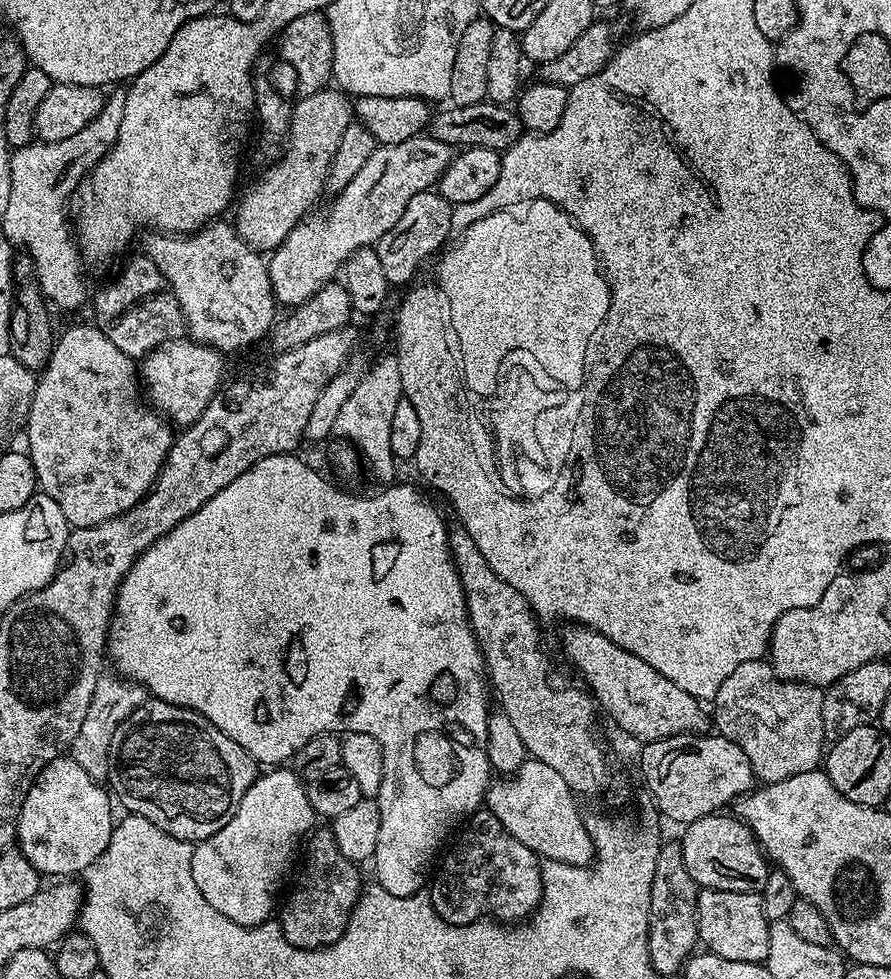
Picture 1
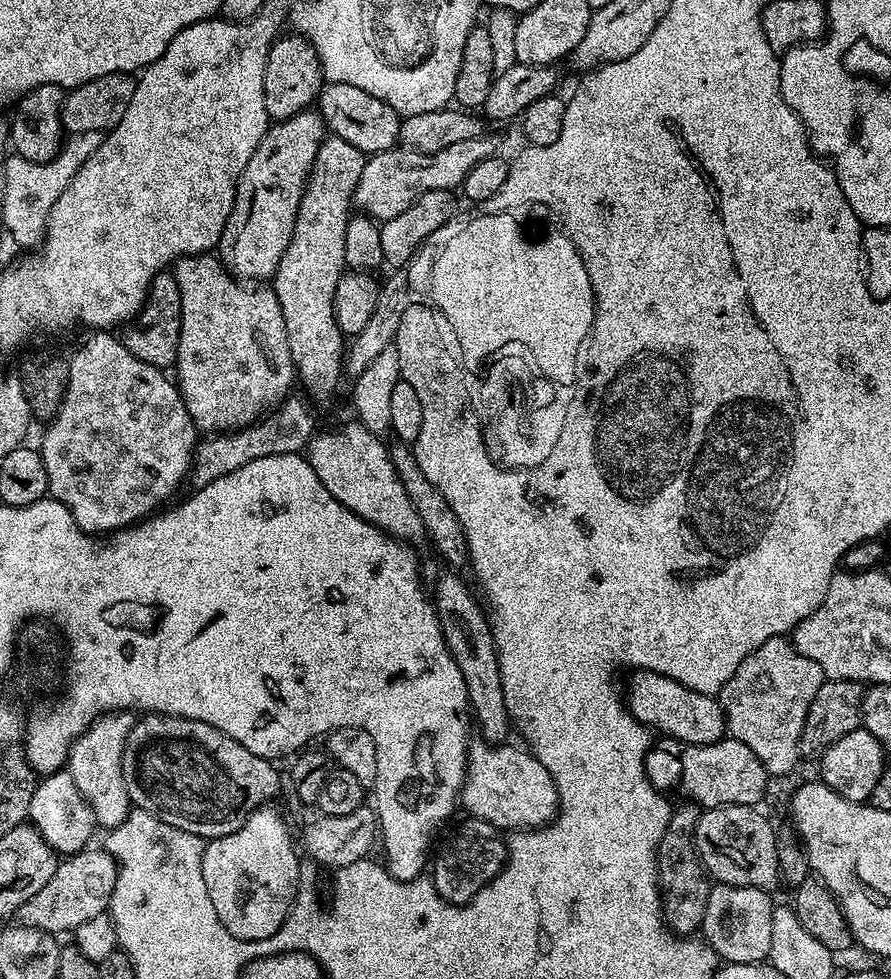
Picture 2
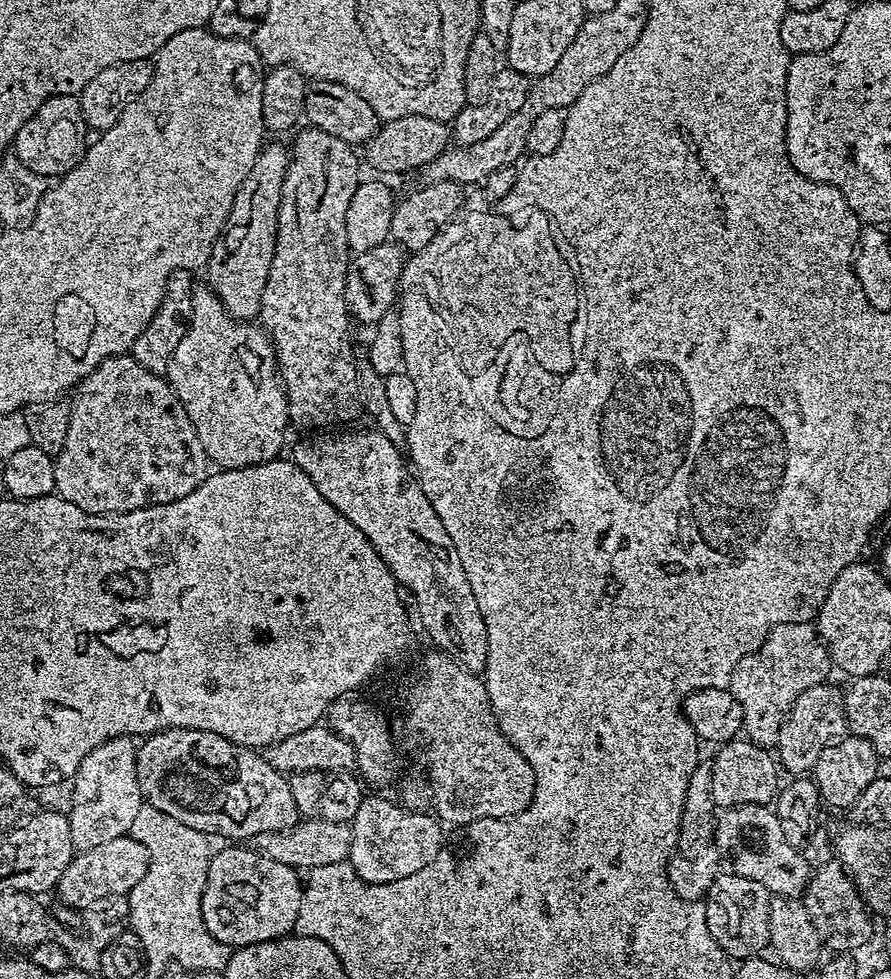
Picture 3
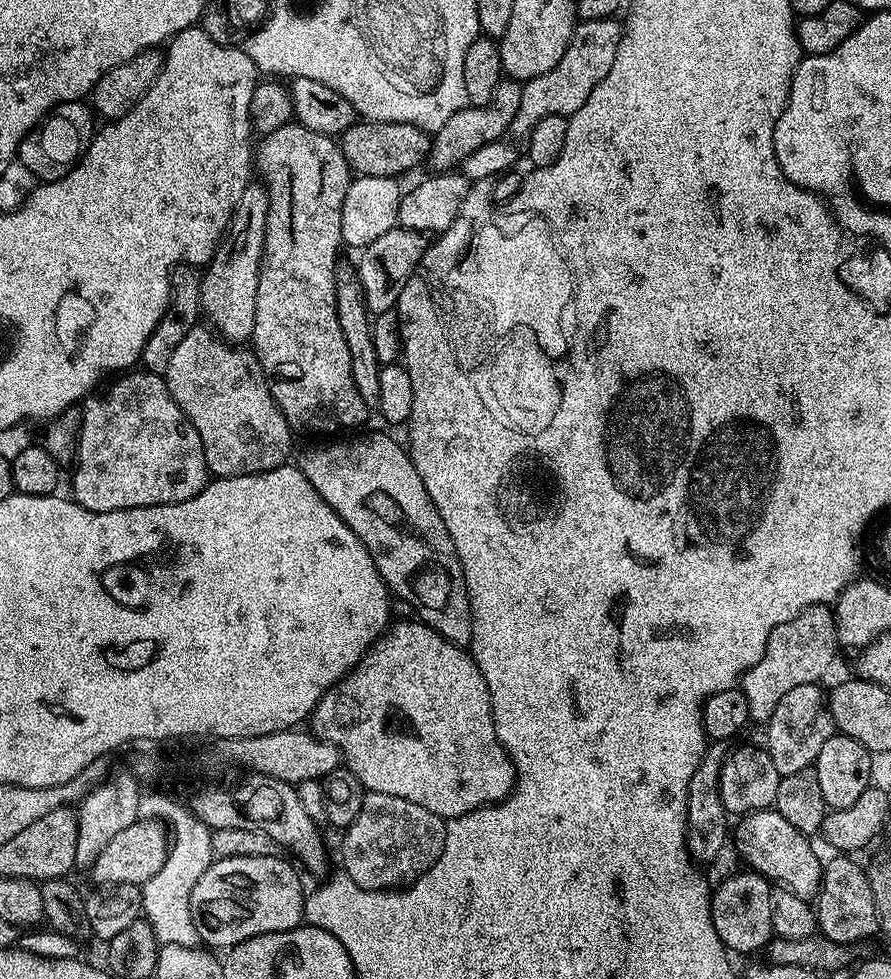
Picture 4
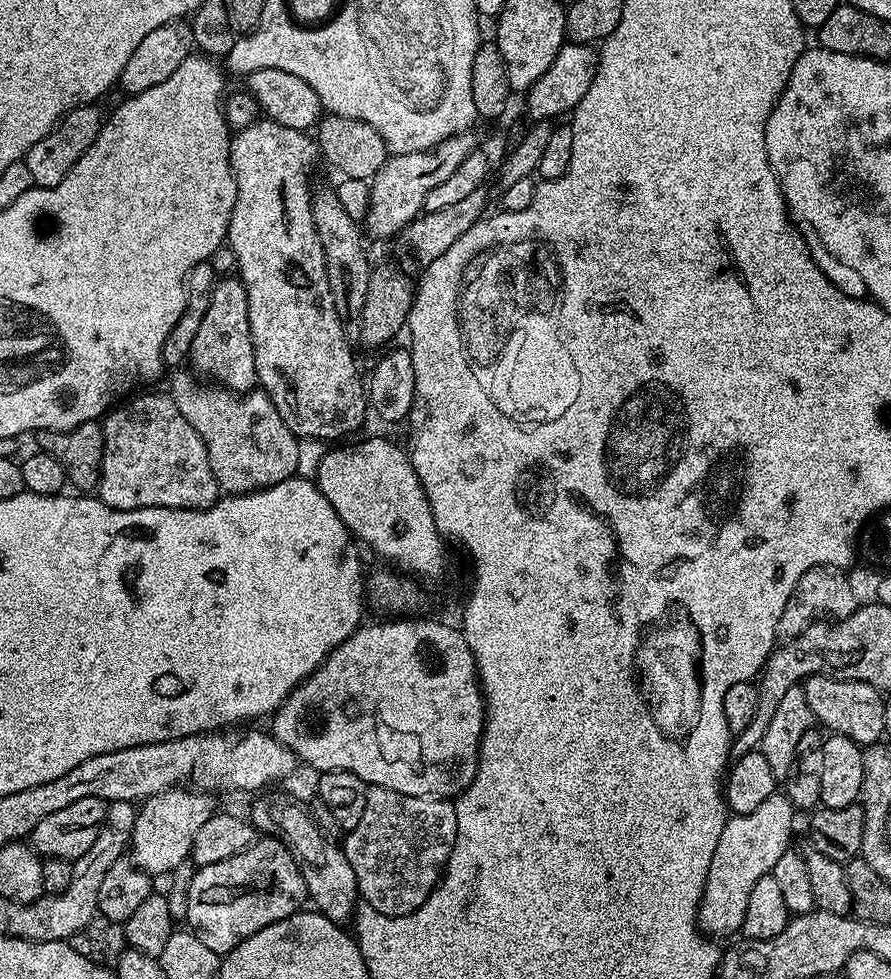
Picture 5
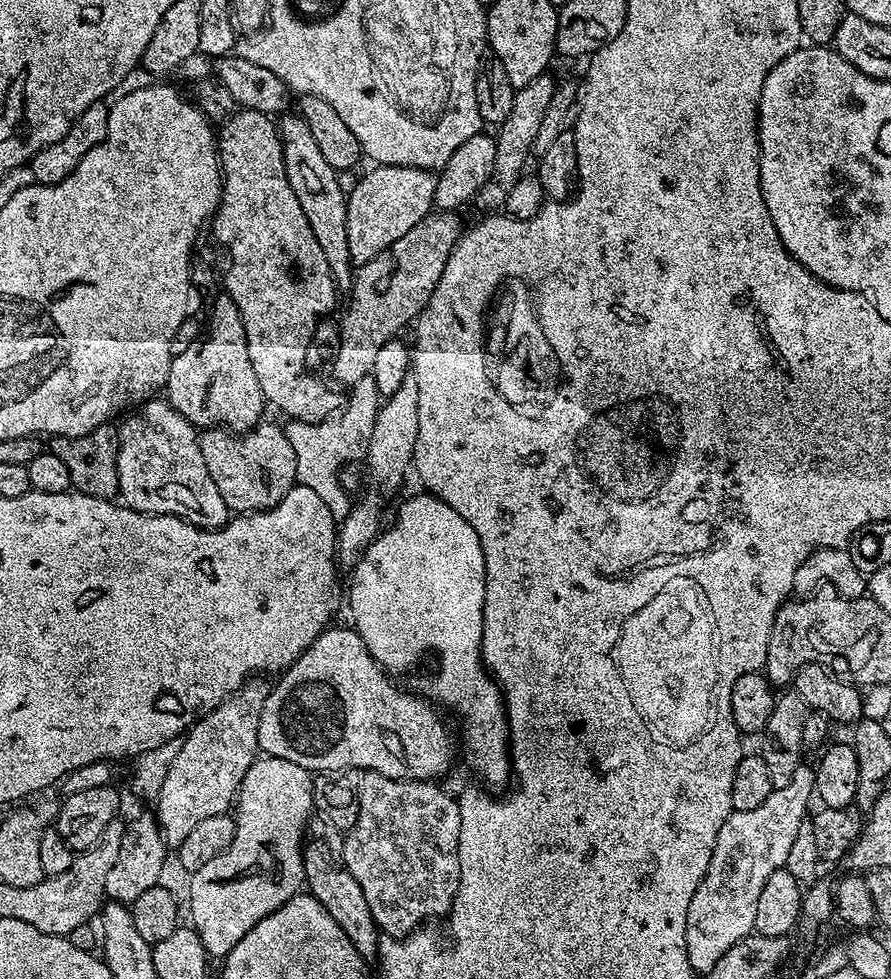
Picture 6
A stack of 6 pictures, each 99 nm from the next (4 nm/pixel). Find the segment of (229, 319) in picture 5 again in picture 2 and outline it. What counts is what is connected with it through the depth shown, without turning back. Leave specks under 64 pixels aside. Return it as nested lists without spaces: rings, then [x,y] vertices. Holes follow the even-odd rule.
[[[305,110],[275,121],[262,142],[258,142],[258,150],[254,150],[246,170],[242,170],[242,178],[238,178],[234,206],[218,245],[218,259],[233,276],[245,282],[268,282],[276,275],[294,234],[298,206],[308,185],[312,163],[325,139],[324,119],[319,111]]]

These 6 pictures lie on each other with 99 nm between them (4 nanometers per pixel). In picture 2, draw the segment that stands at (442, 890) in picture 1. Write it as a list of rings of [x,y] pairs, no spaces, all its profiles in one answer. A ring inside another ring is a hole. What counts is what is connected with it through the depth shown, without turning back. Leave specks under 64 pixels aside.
[[[464,818],[464,821],[446,836],[443,837],[445,840],[440,853],[437,856],[435,853],[430,864],[432,885],[446,903],[469,904],[504,869],[508,859],[505,837],[501,829],[495,828],[490,822],[475,818]]]

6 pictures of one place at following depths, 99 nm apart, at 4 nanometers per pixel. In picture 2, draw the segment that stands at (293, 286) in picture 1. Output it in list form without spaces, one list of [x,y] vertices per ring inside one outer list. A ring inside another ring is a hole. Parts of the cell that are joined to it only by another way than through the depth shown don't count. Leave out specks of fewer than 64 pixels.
[[[491,134],[457,142],[455,146],[446,146],[446,150],[438,150],[429,156],[403,146],[385,152],[373,152],[365,159],[362,178],[358,178],[355,203],[363,215],[376,222],[398,218],[402,210],[409,208],[419,196],[430,190],[459,189],[466,174],[470,174],[478,162],[497,155],[497,152],[496,140]]]

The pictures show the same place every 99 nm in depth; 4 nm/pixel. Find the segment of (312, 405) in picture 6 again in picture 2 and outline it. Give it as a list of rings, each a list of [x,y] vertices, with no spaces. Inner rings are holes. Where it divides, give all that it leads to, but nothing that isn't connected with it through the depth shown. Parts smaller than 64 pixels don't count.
[[[329,135],[320,143],[312,163],[312,172],[308,176],[308,185],[304,188],[302,202],[298,206],[290,246],[286,246],[286,254],[282,254],[282,262],[270,281],[270,287],[278,298],[278,306],[282,306],[282,318],[286,322],[288,345],[299,383],[308,384],[307,395],[313,401],[330,399],[340,388],[340,376],[345,375],[346,337],[336,324],[334,290],[338,290],[338,282],[346,271],[344,255],[347,224],[353,211],[351,208],[354,208],[358,178],[362,178],[365,159],[365,153],[350,146],[350,142],[342,142],[342,138],[337,136]]]

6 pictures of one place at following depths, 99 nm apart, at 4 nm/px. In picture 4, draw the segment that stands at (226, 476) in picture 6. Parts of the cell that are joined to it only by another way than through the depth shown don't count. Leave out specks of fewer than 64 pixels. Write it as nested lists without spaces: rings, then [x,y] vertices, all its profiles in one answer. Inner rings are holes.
[[[195,326],[186,334],[186,338],[171,355],[170,366],[162,377],[168,384],[174,402],[186,414],[194,430],[198,430],[198,438],[202,438],[202,450],[209,473],[216,478],[251,476],[257,472],[285,467],[289,463],[288,455],[292,452],[294,433],[288,427],[282,410],[276,405],[276,399],[270,394],[268,378],[259,360],[251,351],[234,352],[230,349],[233,347],[214,338],[207,327],[202,327]]]

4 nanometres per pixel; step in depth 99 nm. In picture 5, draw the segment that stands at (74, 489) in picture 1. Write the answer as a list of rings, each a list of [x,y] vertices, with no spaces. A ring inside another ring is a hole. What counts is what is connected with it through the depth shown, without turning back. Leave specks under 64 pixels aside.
[[[146,394],[130,404],[121,403],[103,417],[104,457],[100,463],[98,499],[118,510],[135,508],[208,508],[218,499],[218,485],[210,470],[206,446],[202,438],[182,418],[182,410],[171,395]]]

